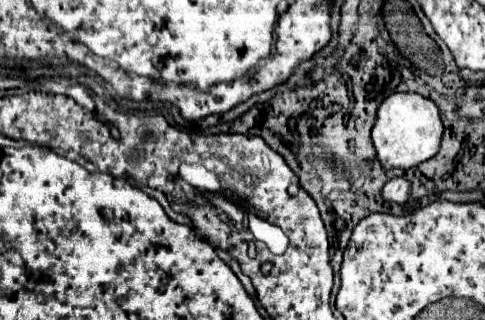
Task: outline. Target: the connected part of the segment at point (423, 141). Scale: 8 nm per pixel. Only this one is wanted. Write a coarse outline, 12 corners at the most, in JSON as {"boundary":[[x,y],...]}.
{"boundary":[[394,92],[372,128],[382,166],[414,168],[436,156],[438,106]]}

